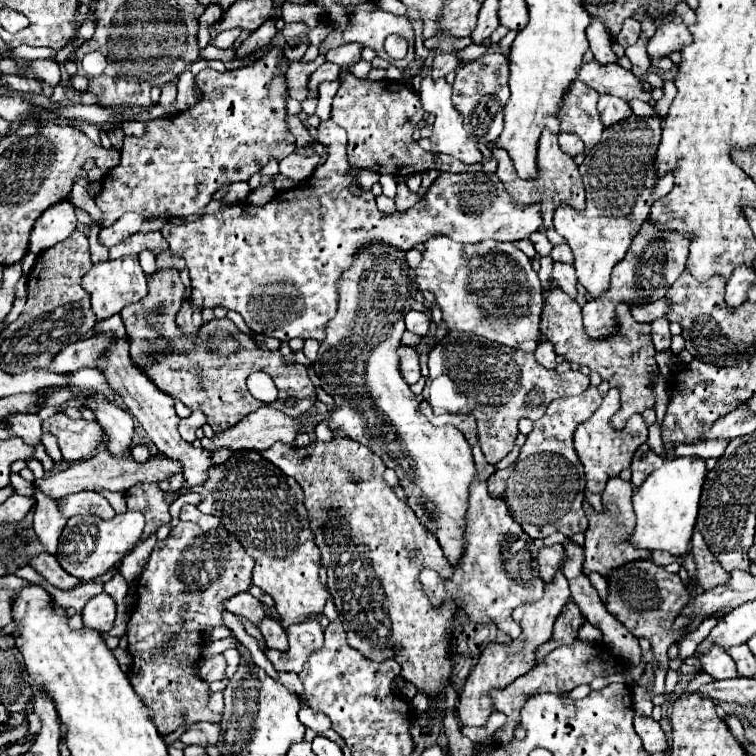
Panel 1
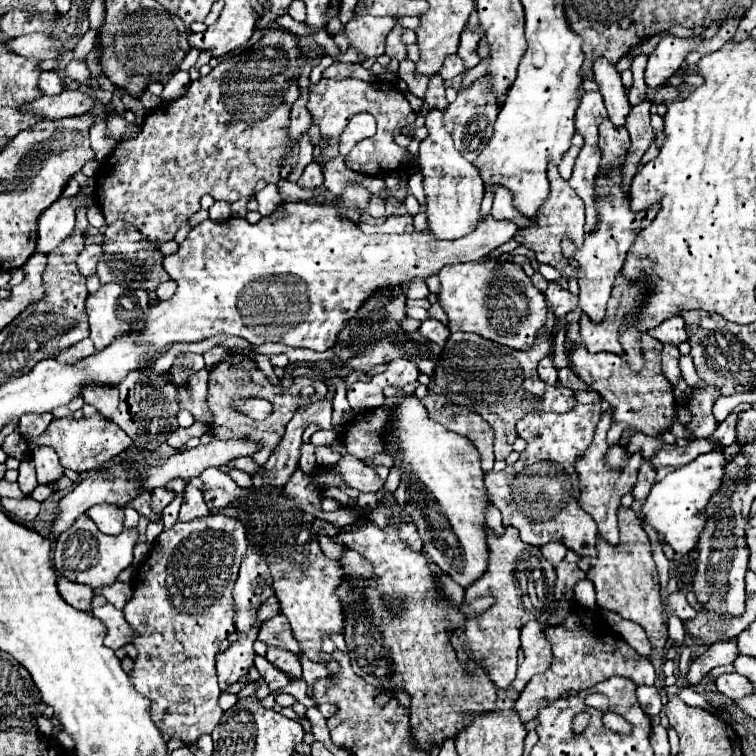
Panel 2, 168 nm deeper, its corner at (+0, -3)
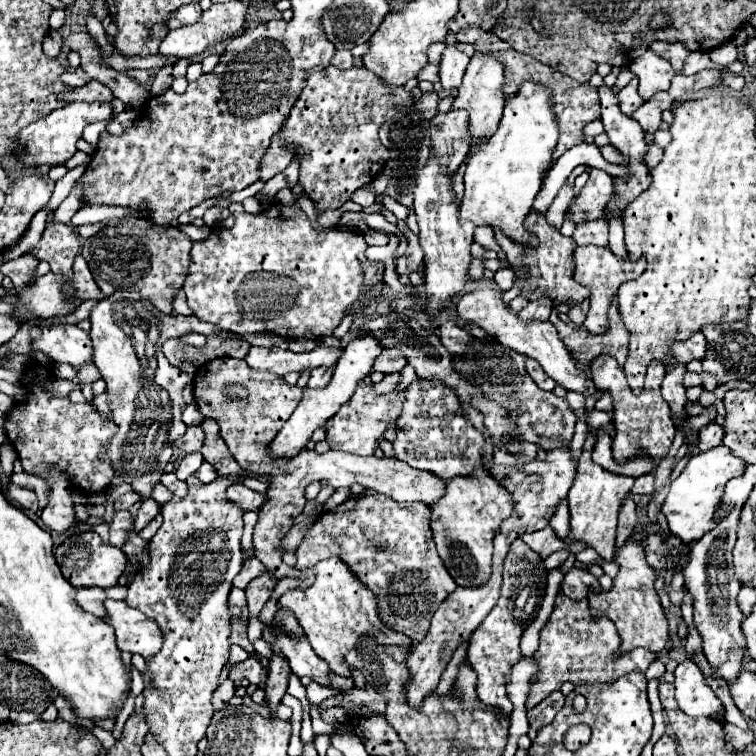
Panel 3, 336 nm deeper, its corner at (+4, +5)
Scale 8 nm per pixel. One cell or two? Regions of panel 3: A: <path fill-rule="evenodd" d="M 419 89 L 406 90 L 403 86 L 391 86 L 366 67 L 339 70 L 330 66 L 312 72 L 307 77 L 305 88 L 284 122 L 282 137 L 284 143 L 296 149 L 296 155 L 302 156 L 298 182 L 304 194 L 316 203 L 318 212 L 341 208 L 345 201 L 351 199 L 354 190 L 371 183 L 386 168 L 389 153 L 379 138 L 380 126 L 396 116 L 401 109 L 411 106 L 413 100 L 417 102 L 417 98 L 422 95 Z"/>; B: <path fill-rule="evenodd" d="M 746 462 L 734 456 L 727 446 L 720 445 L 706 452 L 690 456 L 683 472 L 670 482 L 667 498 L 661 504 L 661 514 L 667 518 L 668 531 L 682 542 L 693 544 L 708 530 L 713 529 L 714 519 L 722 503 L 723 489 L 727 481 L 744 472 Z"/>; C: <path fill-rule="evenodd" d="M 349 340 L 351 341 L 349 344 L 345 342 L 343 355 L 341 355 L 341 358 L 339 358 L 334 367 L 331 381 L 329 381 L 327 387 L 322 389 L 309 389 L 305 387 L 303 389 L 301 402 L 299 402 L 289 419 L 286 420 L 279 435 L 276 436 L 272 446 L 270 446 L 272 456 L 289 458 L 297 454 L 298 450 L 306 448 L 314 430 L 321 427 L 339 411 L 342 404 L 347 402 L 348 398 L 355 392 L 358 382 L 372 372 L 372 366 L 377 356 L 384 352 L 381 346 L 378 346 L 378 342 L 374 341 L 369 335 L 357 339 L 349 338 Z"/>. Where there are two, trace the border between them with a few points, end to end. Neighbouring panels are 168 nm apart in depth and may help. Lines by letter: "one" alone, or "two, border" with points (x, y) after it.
A: one
B: one
C: one

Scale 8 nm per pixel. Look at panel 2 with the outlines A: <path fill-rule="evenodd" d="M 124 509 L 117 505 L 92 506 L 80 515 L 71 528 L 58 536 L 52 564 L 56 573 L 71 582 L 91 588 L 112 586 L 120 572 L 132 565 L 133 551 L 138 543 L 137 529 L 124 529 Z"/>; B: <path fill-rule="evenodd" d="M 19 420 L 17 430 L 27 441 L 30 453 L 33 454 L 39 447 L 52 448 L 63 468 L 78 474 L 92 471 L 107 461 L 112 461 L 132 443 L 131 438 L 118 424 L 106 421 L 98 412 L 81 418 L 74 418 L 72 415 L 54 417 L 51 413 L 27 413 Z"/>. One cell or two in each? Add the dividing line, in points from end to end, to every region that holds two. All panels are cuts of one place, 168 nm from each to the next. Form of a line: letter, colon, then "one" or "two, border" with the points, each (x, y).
A: two, border (86, 512), (92, 522), (105, 534), (116, 535), (124, 530)
B: two, border (54, 417), (38, 437), (27, 441)

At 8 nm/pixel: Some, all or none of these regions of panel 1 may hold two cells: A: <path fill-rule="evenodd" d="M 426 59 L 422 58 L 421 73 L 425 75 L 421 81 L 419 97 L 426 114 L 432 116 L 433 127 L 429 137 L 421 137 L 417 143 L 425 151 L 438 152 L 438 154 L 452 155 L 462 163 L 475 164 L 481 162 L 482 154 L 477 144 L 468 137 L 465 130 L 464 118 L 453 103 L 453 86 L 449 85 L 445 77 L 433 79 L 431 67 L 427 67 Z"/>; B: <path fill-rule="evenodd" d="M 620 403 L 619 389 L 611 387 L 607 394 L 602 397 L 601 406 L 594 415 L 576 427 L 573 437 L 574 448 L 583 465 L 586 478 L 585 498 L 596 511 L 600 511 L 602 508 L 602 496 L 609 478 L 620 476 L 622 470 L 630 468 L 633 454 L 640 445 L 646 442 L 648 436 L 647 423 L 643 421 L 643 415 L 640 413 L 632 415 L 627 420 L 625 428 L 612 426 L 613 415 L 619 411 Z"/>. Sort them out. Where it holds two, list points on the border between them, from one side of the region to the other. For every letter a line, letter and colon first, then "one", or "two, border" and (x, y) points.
A: one
B: one

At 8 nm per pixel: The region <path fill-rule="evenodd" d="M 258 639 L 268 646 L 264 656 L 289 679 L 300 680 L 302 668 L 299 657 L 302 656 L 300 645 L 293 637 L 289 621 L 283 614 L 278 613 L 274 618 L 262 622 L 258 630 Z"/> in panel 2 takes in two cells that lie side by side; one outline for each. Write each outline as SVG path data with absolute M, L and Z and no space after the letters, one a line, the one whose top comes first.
M278 613L274 618L262 622L258 639L268 647L282 648L298 657L302 656L300 645L293 637L289 621L283 614Z
M268 647L267 655L264 656L271 664L277 667L285 675L289 675L289 679L300 680L302 678L302 668L299 657L293 652L282 650L282 648Z

